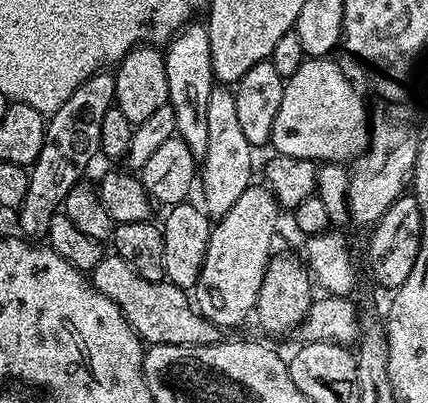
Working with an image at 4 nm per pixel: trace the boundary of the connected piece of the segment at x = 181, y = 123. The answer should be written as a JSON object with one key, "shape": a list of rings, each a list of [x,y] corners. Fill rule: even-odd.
{"shape":[[[194,20],[182,27],[165,47],[166,71],[168,72],[168,105],[176,116],[177,137],[188,144],[195,159],[201,160],[208,148],[208,96],[216,84],[212,72],[212,52],[208,44],[208,32],[201,21]]]}

